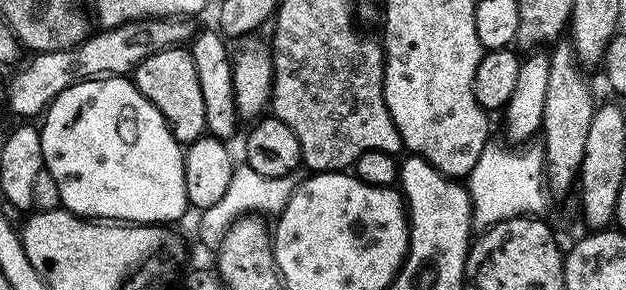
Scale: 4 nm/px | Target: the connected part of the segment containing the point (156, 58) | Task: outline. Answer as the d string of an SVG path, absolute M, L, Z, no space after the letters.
M188 47L164 48L151 54L151 58L143 58L143 62L139 62L139 66L131 73L131 79L143 94L143 98L147 98L147 102L151 102L151 106L155 106L155 110L159 110L159 114L163 114L171 134L181 145L188 146L195 143L201 136L206 135L207 113L203 106L203 93L199 86L195 62L191 58Z

